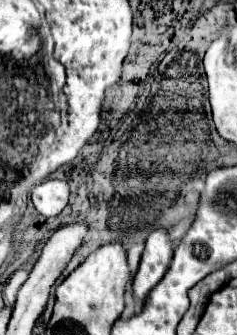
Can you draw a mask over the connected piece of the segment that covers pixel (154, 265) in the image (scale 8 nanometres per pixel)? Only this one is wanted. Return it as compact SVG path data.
M158 227L146 239L146 249L142 253L140 267L132 283L132 291L140 301L144 301L148 291L164 277L172 255L174 255L174 241L170 239L166 227Z

